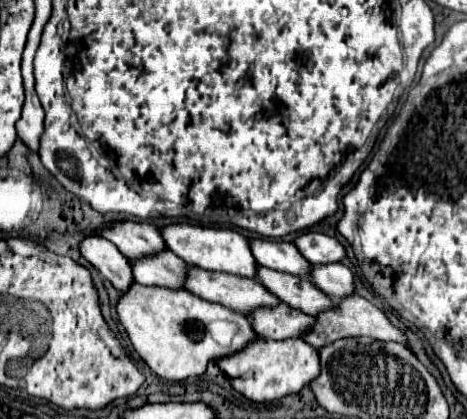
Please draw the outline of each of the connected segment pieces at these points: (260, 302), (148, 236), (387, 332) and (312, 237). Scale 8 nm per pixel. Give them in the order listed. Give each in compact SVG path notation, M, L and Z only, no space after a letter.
M188 267L186 289L210 303L218 303L246 317L250 317L258 307L280 305L280 299L260 281L230 277L228 273L206 273L198 267Z
M134 221L114 223L102 229L100 235L112 241L128 259L134 261L164 253L168 249L162 233L150 223L134 223Z
M360 295L338 299L338 309L320 313L314 329L310 333L306 333L306 343L314 345L316 349L322 349L338 339L348 339L348 337L370 337L374 341L382 341L382 343L390 341L390 343L400 343L404 347L408 347L408 343L410 343L404 329L392 325L392 321L388 319L388 315L382 309L378 309L376 305L372 305L370 301L366 301Z
M310 231L306 235L300 235L296 239L296 247L312 265L330 265L346 257L346 249L338 243L338 239L324 233Z

